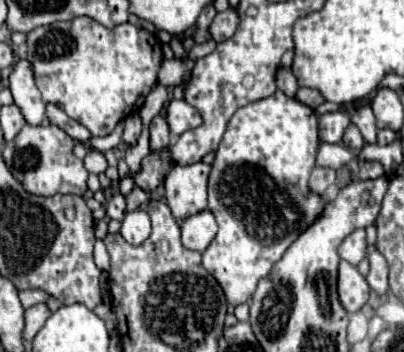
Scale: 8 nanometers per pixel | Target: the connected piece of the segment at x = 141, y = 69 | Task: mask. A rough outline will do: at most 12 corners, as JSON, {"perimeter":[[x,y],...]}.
{"perimeter":[[82,16],[26,44],[44,102],[108,136],[158,82],[160,40]]}

